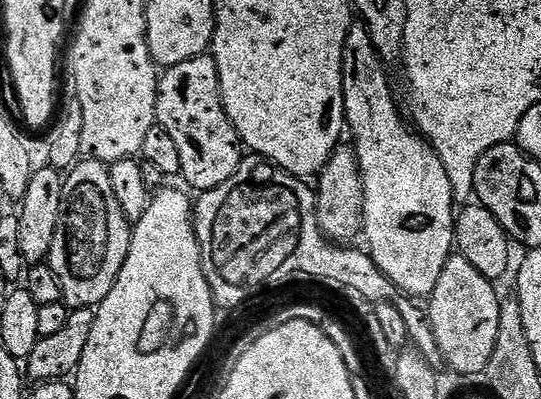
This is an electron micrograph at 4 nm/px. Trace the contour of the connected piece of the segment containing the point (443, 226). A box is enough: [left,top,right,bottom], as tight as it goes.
[343,23,455,298]

